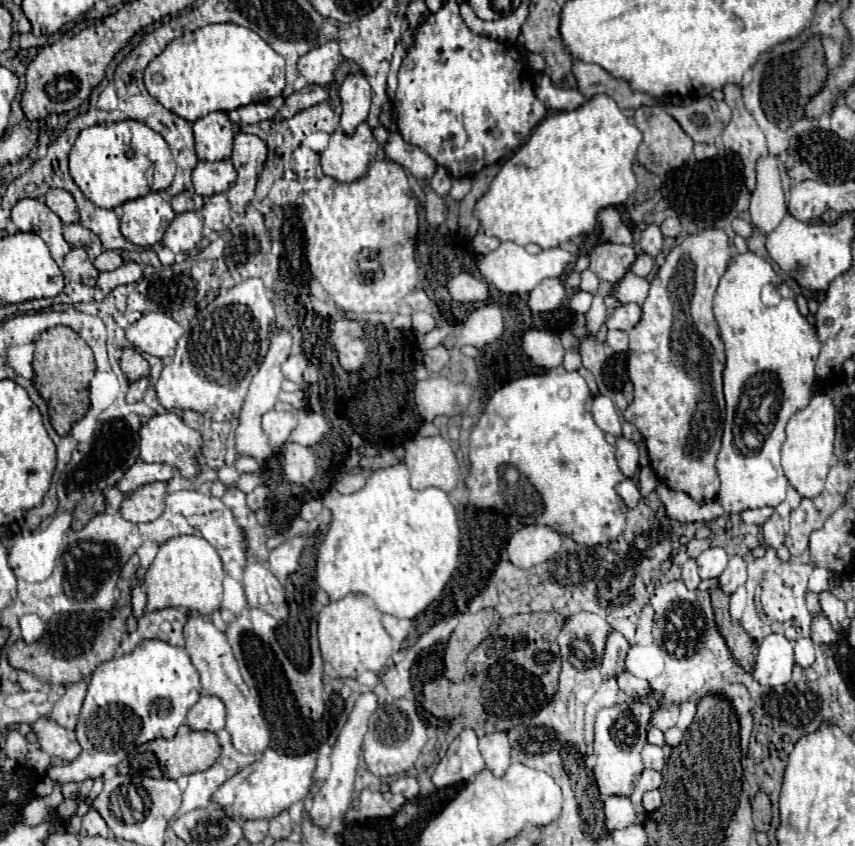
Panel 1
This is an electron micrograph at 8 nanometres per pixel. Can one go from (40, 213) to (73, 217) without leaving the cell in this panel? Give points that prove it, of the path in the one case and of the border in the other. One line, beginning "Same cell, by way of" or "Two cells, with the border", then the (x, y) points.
Two cells, with the border (43, 197), (45, 205), (55, 215), (59, 216), (64, 225)

